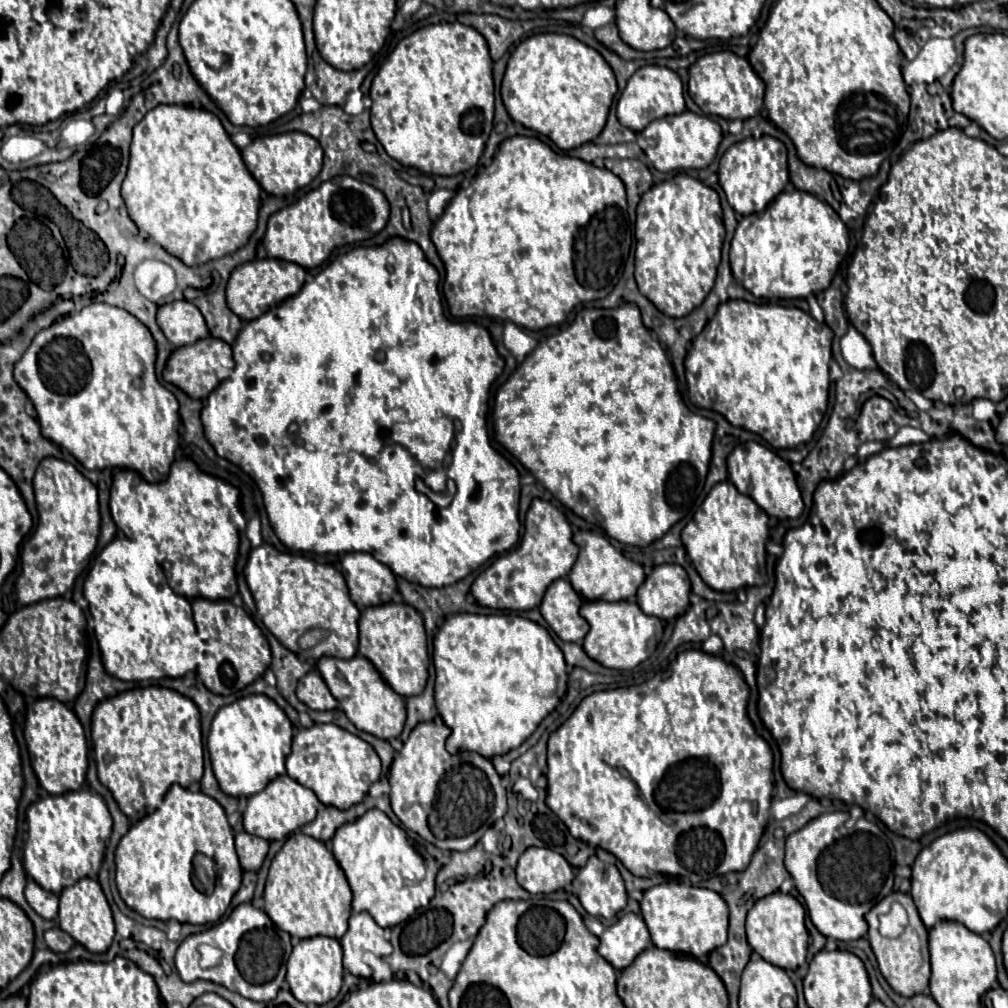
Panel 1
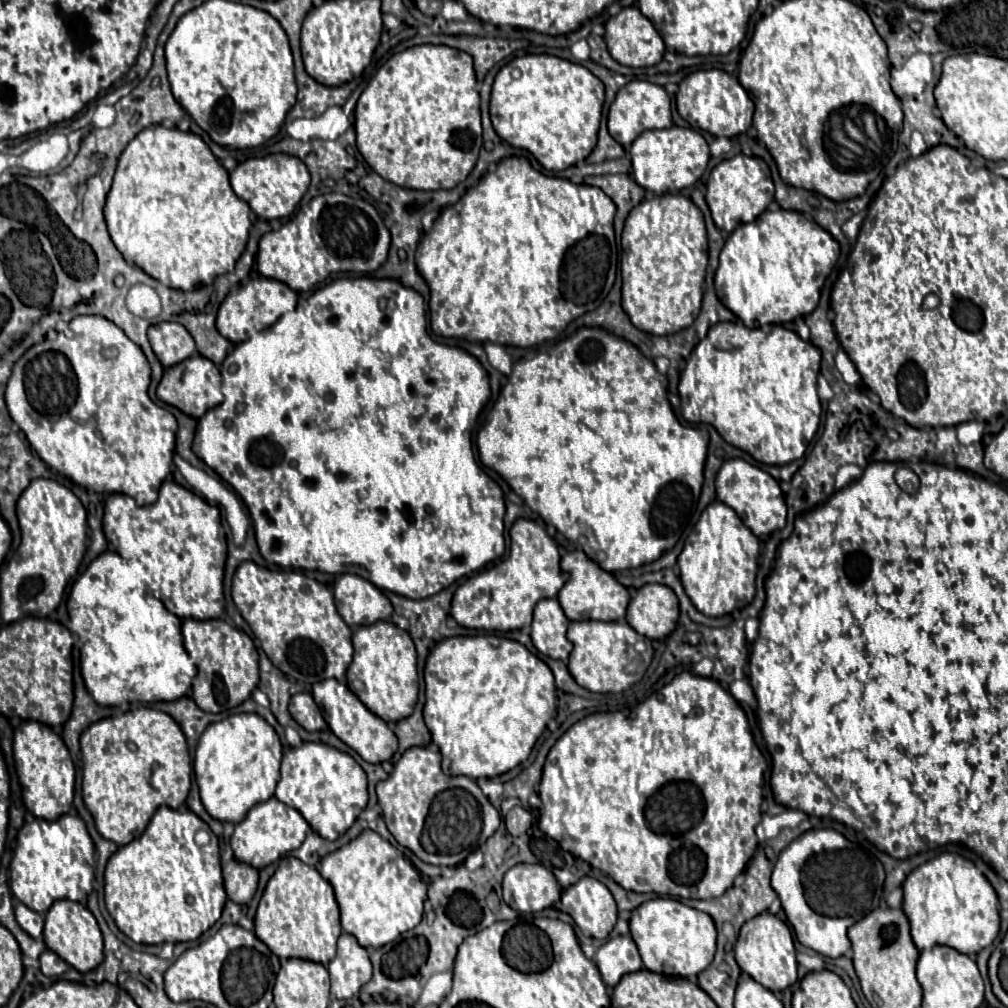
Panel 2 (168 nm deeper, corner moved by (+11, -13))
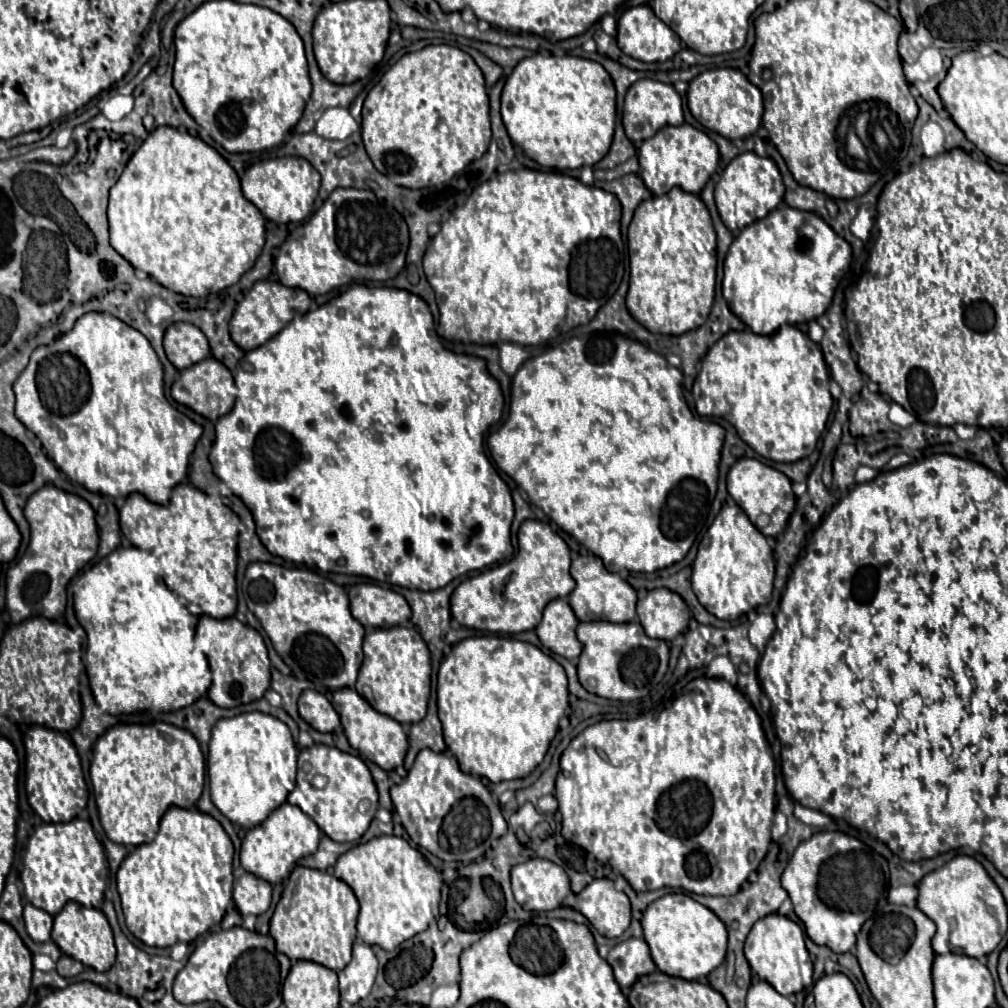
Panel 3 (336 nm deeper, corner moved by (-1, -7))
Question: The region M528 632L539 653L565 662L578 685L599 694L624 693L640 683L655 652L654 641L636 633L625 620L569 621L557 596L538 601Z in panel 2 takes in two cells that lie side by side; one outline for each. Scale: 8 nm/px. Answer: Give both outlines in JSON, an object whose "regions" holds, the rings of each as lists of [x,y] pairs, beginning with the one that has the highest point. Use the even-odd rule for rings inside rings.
{"regions":[[[[557,596],[538,601],[533,611],[529,636],[542,655],[567,662],[572,652],[572,642],[567,636],[571,621],[566,617]]],[[[571,621],[567,636],[572,642],[572,652],[566,662],[574,680],[588,691],[599,694],[620,694],[634,687],[643,679],[651,664],[655,643],[645,635],[640,635],[620,621]]]]}

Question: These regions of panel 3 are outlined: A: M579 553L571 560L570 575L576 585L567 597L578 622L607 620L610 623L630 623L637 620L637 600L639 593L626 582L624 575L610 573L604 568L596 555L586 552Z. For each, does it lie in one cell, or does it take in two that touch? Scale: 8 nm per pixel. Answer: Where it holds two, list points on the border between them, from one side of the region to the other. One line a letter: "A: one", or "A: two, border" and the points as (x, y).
A: one

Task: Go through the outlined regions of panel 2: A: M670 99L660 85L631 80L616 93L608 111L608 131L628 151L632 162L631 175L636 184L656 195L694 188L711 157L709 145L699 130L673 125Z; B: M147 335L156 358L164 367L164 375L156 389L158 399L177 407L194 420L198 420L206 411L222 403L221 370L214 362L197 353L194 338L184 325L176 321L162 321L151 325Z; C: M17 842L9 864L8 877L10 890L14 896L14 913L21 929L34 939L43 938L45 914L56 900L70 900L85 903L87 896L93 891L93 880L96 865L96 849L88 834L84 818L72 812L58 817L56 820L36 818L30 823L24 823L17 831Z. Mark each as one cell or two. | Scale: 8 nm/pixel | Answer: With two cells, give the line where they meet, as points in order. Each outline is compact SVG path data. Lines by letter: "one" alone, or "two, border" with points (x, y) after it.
A: two, border (673, 125), (665, 128), (644, 130), (631, 143), (628, 150)
B: two, border (196, 353), (180, 360), (164, 369)
C: two, border (16, 901), (21, 901), (42, 914)

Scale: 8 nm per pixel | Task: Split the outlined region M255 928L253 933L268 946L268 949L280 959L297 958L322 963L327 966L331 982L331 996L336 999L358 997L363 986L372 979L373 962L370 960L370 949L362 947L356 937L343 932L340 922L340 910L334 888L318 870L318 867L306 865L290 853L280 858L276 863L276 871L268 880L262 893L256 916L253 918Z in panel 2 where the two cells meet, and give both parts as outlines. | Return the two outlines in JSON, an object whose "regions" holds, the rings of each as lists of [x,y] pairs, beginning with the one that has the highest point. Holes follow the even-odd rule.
{"regions":[[[[290,853],[276,863],[276,871],[268,880],[262,893],[256,916],[253,918],[253,933],[268,946],[268,949],[280,959],[297,958],[322,963],[327,966],[337,953],[337,939],[343,933],[340,922],[340,910],[334,888],[318,870],[318,867],[306,865]]],[[[350,933],[340,934],[336,956],[327,965],[332,998],[350,1000],[360,995],[358,991],[362,993],[373,975],[370,953]]]]}

